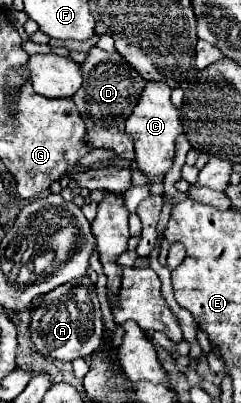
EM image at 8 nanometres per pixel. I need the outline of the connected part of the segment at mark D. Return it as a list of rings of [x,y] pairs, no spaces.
[[[93,46],[87,52],[87,58],[81,64],[81,72],[83,84],[73,100],[85,120],[85,142],[93,148],[113,148],[117,156],[133,160],[133,140],[129,138],[129,134],[125,134],[125,118],[129,118],[133,106],[137,106],[137,98],[141,96],[147,80],[143,80],[137,70],[133,70],[117,52],[105,52],[99,46]]]

